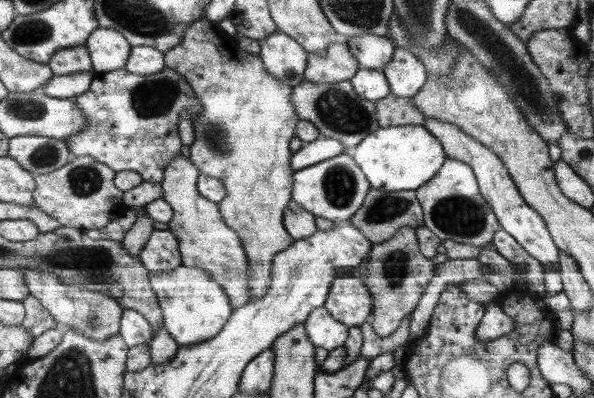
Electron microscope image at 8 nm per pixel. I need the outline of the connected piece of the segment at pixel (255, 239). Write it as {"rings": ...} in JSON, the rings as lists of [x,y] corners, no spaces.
{"rings":[[[208,19],[195,21],[187,29],[179,45],[164,53],[165,65],[180,73],[195,89],[202,112],[194,119],[195,139],[189,146],[190,157],[201,165],[201,172],[221,180],[228,191],[218,206],[221,217],[229,228],[236,231],[248,256],[248,276],[251,297],[249,304],[261,300],[272,281],[272,261],[281,251],[295,243],[283,226],[283,212],[292,201],[293,177],[291,141],[300,123],[292,101],[293,86],[278,80],[266,69],[259,54],[243,50],[243,42],[236,35],[225,33]]]}

